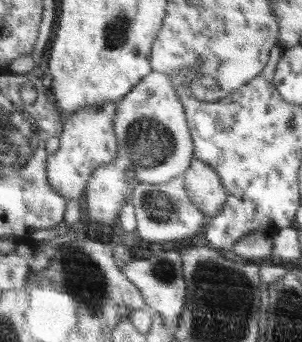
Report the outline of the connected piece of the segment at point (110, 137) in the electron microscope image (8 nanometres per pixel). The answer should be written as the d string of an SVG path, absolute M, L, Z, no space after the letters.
M118 102L87 105L76 113L67 115L64 133L60 134L51 149L47 170L49 183L64 198L82 199L88 180L100 165L115 161L118 157L118 136L115 132L115 118Z

